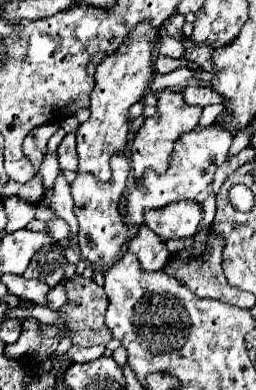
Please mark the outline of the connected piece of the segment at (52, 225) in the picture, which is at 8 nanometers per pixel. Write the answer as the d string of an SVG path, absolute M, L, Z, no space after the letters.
M57 217L57 219L48 221L47 229L48 234L56 241L68 238L70 232L69 225L59 217Z

